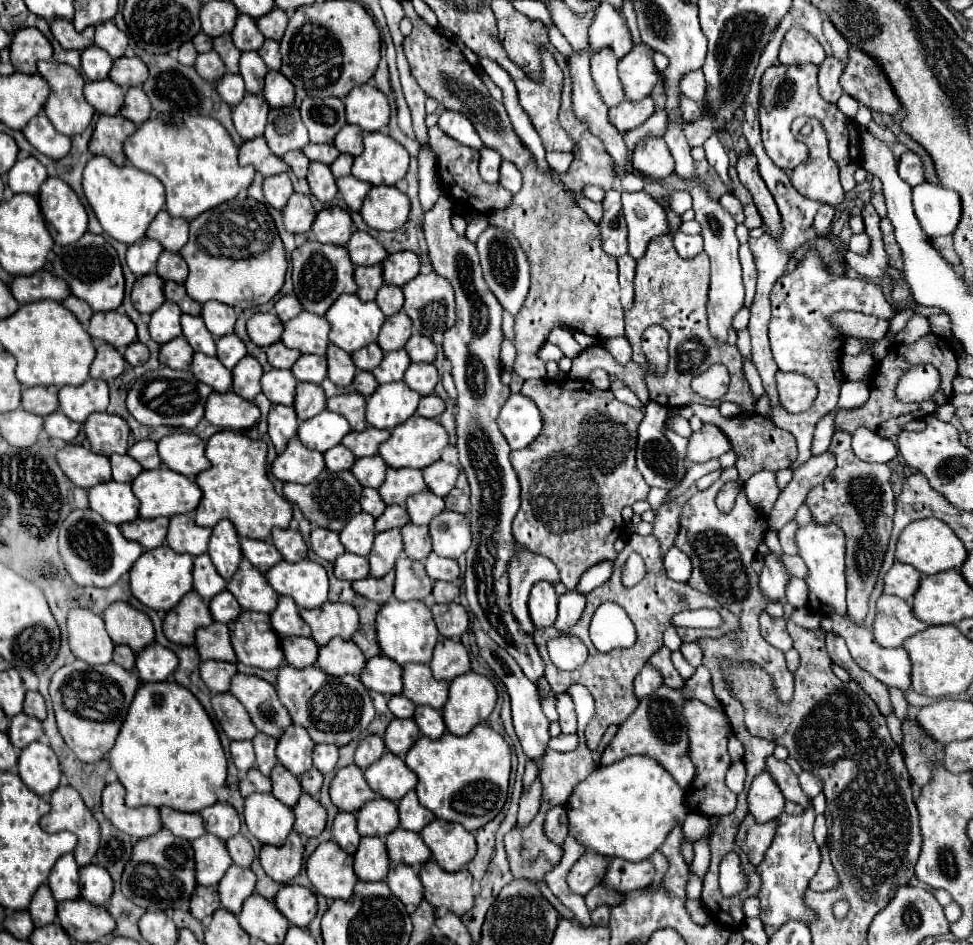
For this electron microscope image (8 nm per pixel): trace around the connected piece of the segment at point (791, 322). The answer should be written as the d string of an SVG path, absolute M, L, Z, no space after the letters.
M807 250L807 258L803 258L803 262L797 262L795 270L789 272L789 274L783 274L779 278L779 282L775 282L773 290L771 290L771 324L769 324L769 340L771 340L771 352L773 352L773 358L779 366L779 370L785 370L785 372L801 372L801 374L807 374L811 376L817 386L819 386L819 396L815 400L815 404L805 410L805 412L799 412L799 414L791 414L787 410L775 410L771 408L771 416L773 416L773 422L775 426L791 432L797 440L797 446L799 446L799 456L797 456L797 462L791 464L791 468L797 468L799 464L803 464L809 456L811 456L811 444L813 444L813 432L815 432L815 424L827 414L831 412L835 406L837 406L837 398L839 398L839 390L841 390L841 384L845 382L845 376L841 374L841 358L843 356L843 340L845 340L845 334L839 332L833 324L831 324L831 316L835 312L863 312L866 315L874 315L879 318L891 319L896 315L896 312L891 308L889 304L887 307L887 300L881 292L881 286L867 280L867 278L851 278L851 276L843 276L839 278L837 274L827 274L827 268L823 266L823 260L819 260L819 252L817 250Z

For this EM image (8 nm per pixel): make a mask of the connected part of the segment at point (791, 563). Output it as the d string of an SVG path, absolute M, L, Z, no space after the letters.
M783 556L783 560L785 560L791 574L795 574L799 578L807 576L807 566L803 566L803 560L799 556Z

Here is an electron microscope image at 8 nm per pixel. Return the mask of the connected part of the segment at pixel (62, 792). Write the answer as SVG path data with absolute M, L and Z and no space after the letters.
M59 786L51 794L51 812L41 818L41 828L45 832L73 832L79 838L73 852L79 866L87 866L99 848L99 824L71 786Z

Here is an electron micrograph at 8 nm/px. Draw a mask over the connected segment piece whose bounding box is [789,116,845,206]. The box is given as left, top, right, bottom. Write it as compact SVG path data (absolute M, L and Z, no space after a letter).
M797 118L793 122L793 132L799 132L805 124L811 124L813 126L813 132L803 138L803 142L809 146L809 158L807 162L799 164L795 170L789 172L789 178L791 178L791 184L795 186L795 190L799 190L799 194L811 198L811 200L819 200L819 202L825 202L825 204L831 204L831 206L837 206L845 200L845 190L839 182L839 172L837 172L837 166L835 162L831 160L829 156L829 142L827 142L827 134L823 130L823 124L817 120L817 118Z

